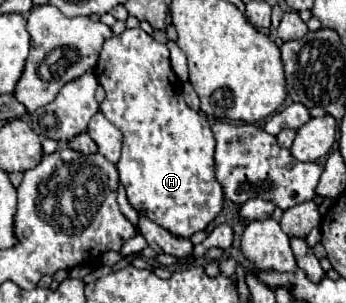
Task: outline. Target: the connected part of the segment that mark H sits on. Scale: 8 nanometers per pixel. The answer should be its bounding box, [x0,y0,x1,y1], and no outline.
[95,28,223,238]

